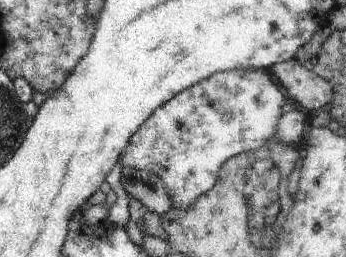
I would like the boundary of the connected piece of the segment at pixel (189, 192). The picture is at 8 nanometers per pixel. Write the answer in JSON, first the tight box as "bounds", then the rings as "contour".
{"bounds":[120,69,286,210],"contour":[[[233,69],[227,70],[227,72],[211,74],[209,78],[186,88],[183,92],[179,92],[177,96],[173,96],[169,102],[166,102],[162,107],[155,110],[155,112],[143,122],[139,130],[131,136],[130,141],[122,152],[122,156],[120,157],[121,166],[137,168],[137,170],[149,170],[149,172],[153,172],[155,176],[159,176],[161,182],[163,182],[163,188],[167,189],[167,194],[169,194],[169,198],[171,198],[173,208],[187,210],[187,208],[191,208],[191,206],[197,202],[197,198],[199,198],[201,194],[207,194],[207,192],[217,184],[219,170],[221,170],[221,166],[223,166],[227,160],[242,153],[257,152],[257,150],[270,143],[273,136],[278,136],[278,120],[282,115],[281,107],[285,103],[286,99],[285,96],[283,96],[283,92],[279,90],[279,86],[271,80],[271,76],[269,76],[267,72],[261,72],[258,69]]]}

